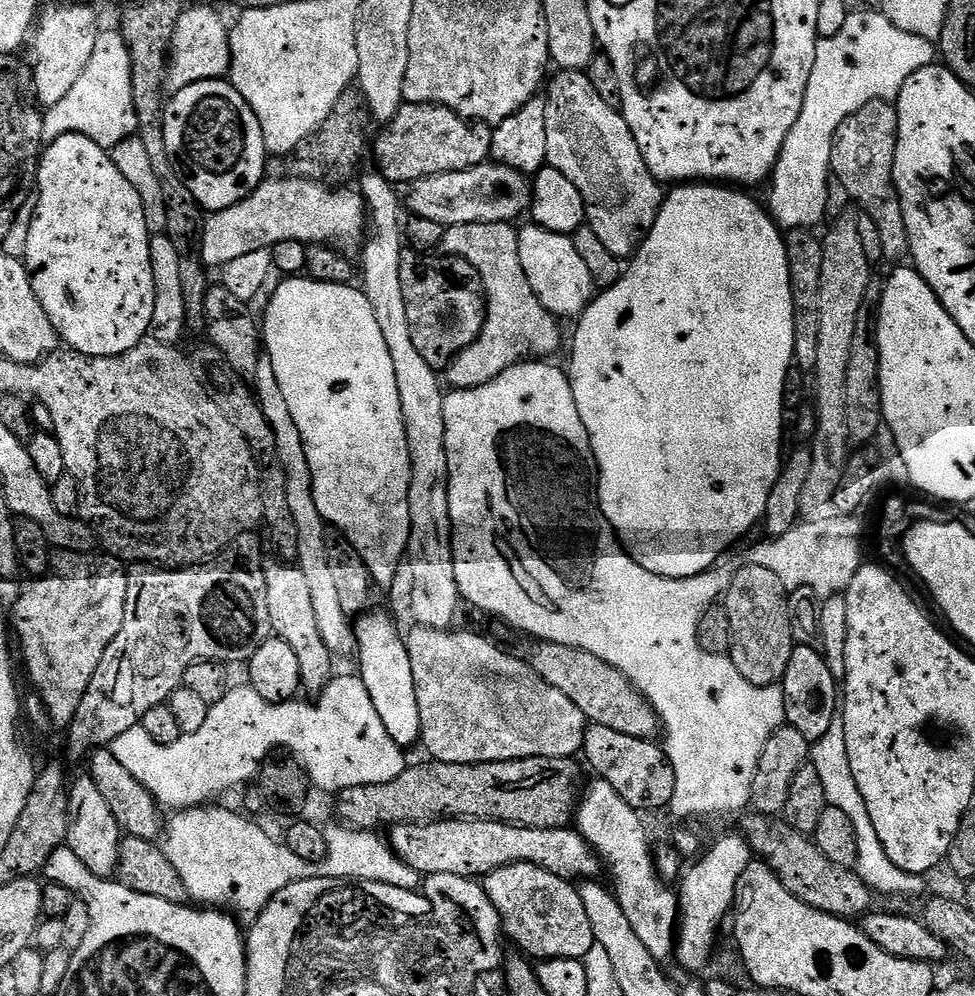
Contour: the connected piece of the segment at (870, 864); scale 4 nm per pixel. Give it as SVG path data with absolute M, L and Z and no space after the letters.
M837 714L834 722L830 722L830 730L822 734L822 738L814 741L810 748L810 762L814 770L818 770L818 779L826 790L829 808L844 811L854 826L854 834L858 838L858 858L854 871L860 875L862 882L870 886L873 893L884 896L916 896L924 888L925 877L915 872L907 872L894 862L890 862L890 854L882 850L882 842L878 842L878 834L874 830L874 822L870 822L870 814L866 810L866 801L858 791L858 782L854 782L854 770L850 770L850 754L846 754L846 720Z

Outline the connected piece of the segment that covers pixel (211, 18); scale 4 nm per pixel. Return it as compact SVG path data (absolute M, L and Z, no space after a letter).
M188 8L181 11L172 35L166 84L179 90L207 80L223 80L231 73L230 28L212 8Z

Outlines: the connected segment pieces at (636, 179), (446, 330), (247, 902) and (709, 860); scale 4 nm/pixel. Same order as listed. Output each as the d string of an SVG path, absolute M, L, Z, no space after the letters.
M587 71L555 73L557 76L546 84L546 154L547 167L558 170L578 186L578 194L582 194L584 203L584 219L587 227L598 234L599 240L621 261L627 261L636 255L640 243L648 236L660 213L662 203L661 181L646 166L646 158L642 158L642 150L638 150L638 142L634 142L634 134L630 134L630 126L626 122L623 111L614 106L606 106L606 102L590 86Z
M411 250L400 253L400 269L402 298L406 298L406 318L410 318L414 347L432 368L447 369L452 359L482 334L486 301L480 275L470 262L457 256Z
M201 806L198 808L182 808L175 813L173 820L169 819L166 831L162 836L162 847L166 858L178 870L178 878L182 878L182 886L186 886L189 897L197 905L211 906L216 910L227 910L241 925L251 926L266 910L266 906L286 886L294 882L313 880L318 877L330 877L336 880L378 881L380 884L398 886L400 889L417 891L422 884L421 873L412 867L406 866L396 856L391 845L378 837L370 830L351 829L339 826L325 831L327 838L327 854L318 861L303 860L290 850L287 843L275 840L268 832L263 832L256 825L255 819L241 814L239 811L231 812L228 808L212 808L216 806Z
M743 835L724 836L712 849L705 851L695 861L692 869L683 873L678 884L678 903L680 914L676 930L675 963L680 963L688 974L700 974L712 956L712 947L716 944L716 931L720 928L720 919L729 915L736 898L738 878L742 870L752 863L754 853Z

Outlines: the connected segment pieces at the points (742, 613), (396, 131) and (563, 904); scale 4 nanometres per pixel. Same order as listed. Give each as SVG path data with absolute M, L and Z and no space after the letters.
M745 563L743 567L731 573L722 597L722 606L730 618L732 631L730 658L738 674L742 674L742 678L753 686L779 685L786 674L786 665L790 663L794 647L788 592L778 574L750 563Z
M404 102L397 116L376 140L376 164L381 176L393 186L410 186L416 180L434 174L470 170L485 163L492 154L492 128L463 120L457 112L441 104Z
M507 864L483 877L482 885L494 909L503 920L503 935L517 944L519 951L537 961L554 958L583 960L597 944L579 887L571 879L550 874L542 866Z

